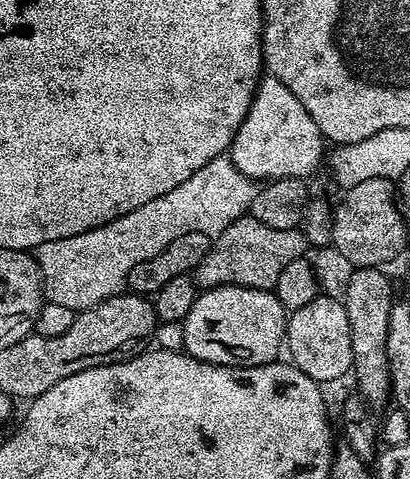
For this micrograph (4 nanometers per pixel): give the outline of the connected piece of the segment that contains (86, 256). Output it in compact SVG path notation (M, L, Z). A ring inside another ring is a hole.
M221 156L210 160L210 164L202 164L190 180L182 180L182 184L166 192L166 196L158 196L158 200L150 200L150 204L126 212L126 216L78 236L37 246L34 264L44 281L45 299L79 312L89 310L110 296L125 293L128 273L134 264L158 256L166 244L178 240L178 236L186 236L186 232L221 234L234 220L251 211L257 189L257 183L240 172L231 157Z

